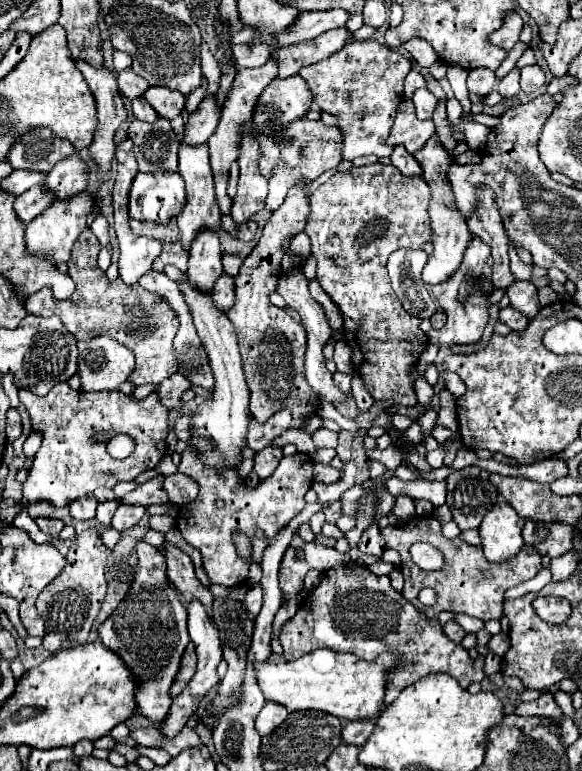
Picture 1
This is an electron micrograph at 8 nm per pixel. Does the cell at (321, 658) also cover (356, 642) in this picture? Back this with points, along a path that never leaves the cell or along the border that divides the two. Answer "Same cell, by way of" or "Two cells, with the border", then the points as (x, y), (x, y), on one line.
Two cells, with the border (286, 662), (297, 661), (306, 653), (310, 654), (314, 649), (319, 648), (351, 653), (368, 661), (376, 659), (383, 652), (395, 653)

